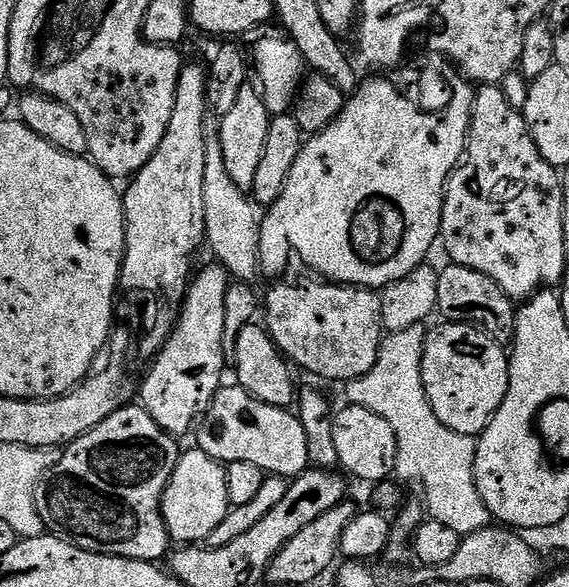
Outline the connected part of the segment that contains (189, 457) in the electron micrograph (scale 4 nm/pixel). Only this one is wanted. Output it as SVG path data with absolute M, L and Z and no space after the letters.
M199 449L182 450L171 473L171 481L163 493L161 512L169 530L169 538L177 545L197 545L208 540L211 532L227 517L229 498L227 497L226 464L212 459Z

